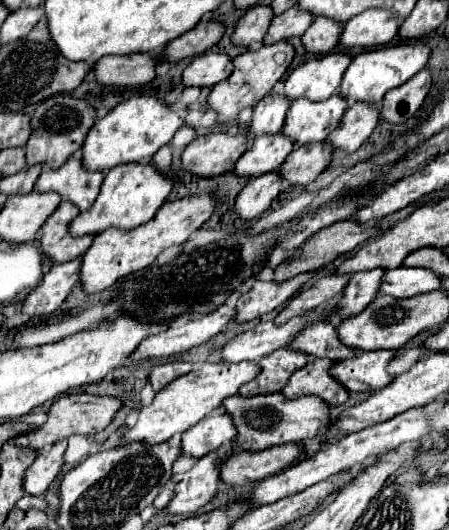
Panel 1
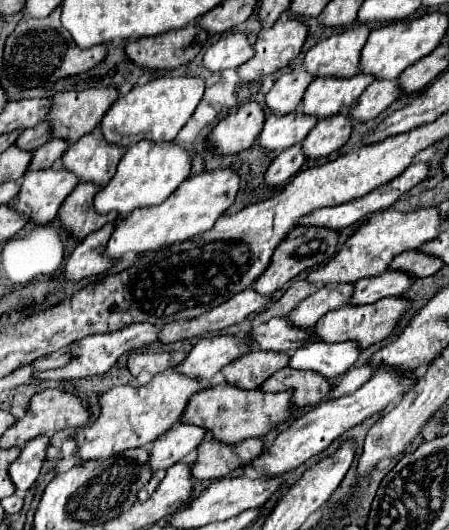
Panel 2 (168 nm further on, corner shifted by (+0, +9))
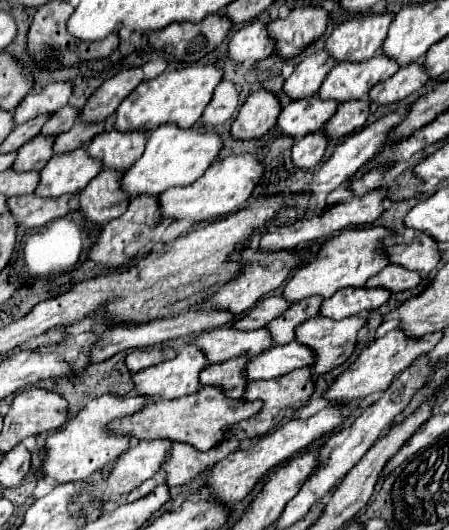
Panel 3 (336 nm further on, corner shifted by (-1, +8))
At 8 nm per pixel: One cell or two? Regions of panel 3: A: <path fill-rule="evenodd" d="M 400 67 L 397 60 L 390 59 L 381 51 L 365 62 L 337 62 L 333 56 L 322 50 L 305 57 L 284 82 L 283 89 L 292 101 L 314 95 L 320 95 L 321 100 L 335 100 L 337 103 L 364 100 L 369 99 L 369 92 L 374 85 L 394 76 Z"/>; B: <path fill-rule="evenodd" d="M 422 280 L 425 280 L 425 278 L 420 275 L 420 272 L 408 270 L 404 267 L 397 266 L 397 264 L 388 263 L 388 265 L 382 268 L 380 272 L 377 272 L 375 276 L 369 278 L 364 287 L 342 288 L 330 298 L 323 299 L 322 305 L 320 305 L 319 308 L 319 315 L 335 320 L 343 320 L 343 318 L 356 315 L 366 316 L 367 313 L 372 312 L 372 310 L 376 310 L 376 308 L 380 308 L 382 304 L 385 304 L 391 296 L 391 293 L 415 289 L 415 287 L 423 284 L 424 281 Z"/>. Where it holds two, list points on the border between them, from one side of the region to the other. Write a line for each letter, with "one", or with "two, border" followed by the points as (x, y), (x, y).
A: two, border (337, 62), (325, 76), (317, 94)
B: two, border (363, 287), (383, 287), (390, 293)

